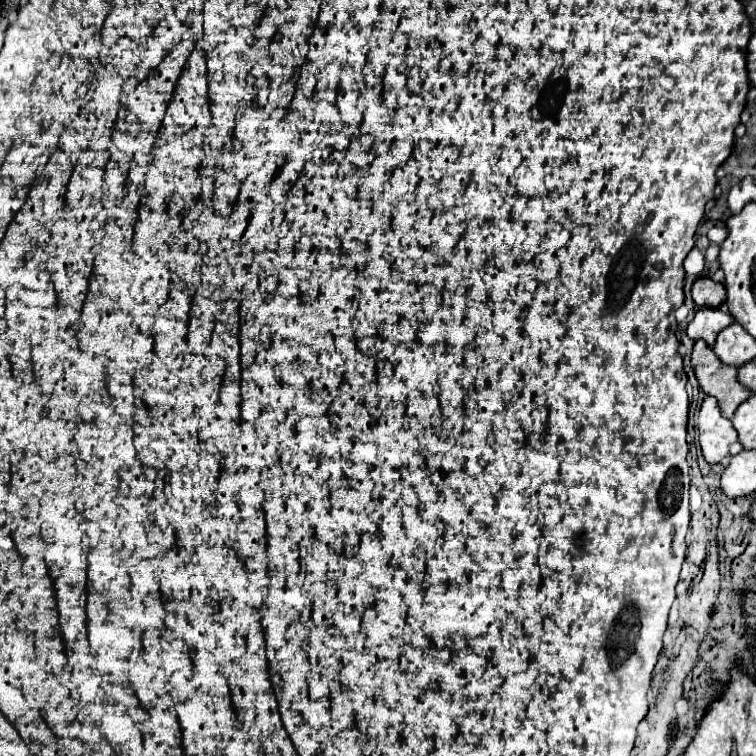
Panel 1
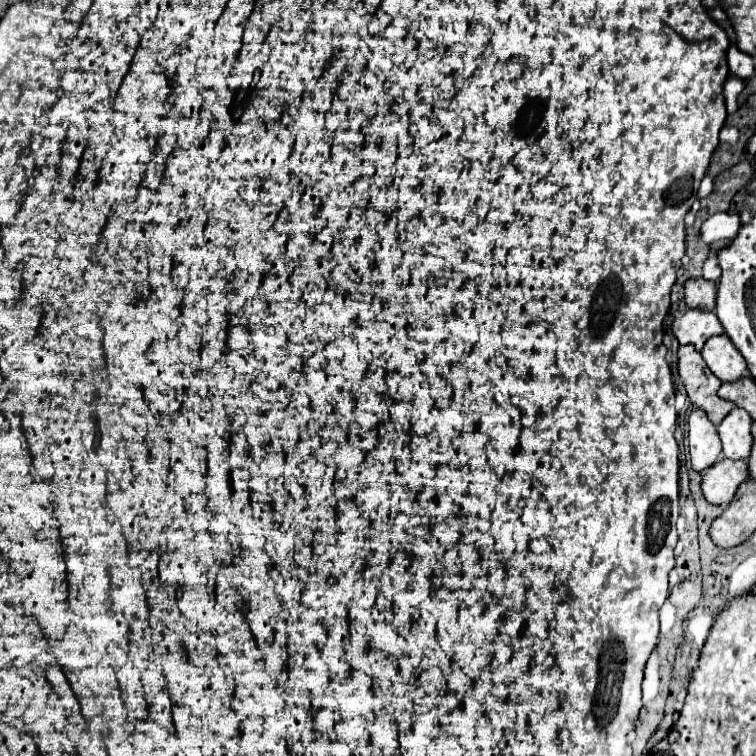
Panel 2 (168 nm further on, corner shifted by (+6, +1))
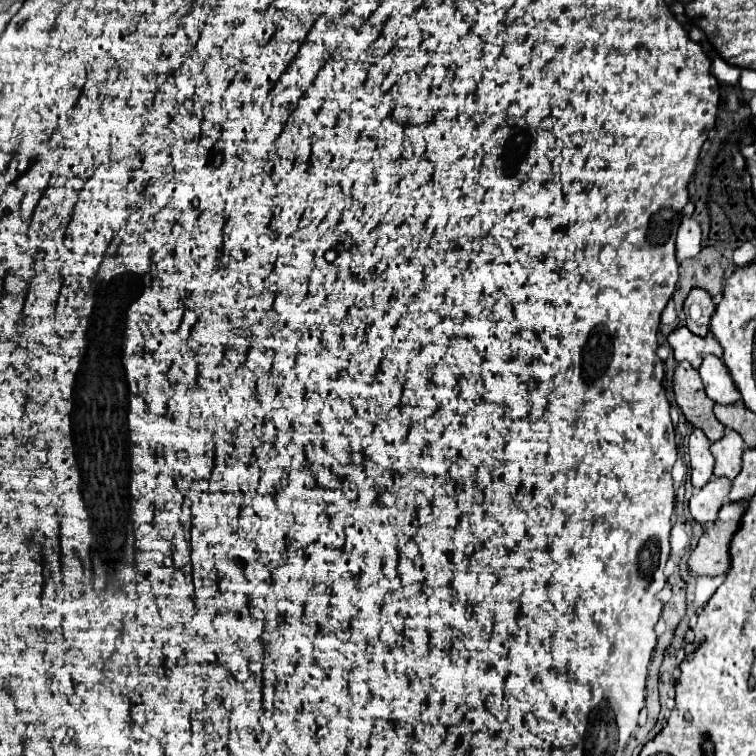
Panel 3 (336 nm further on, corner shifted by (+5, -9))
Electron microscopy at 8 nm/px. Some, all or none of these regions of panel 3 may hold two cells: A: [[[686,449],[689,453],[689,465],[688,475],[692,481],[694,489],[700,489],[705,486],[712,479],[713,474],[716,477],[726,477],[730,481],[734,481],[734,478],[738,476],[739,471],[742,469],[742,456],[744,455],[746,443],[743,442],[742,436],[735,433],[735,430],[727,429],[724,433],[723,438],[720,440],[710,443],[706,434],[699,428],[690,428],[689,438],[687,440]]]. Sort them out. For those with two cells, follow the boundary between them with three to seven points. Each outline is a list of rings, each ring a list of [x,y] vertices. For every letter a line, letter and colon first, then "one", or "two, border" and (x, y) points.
A: two, border (711, 443), (709, 450), (714, 459), (714, 473)

